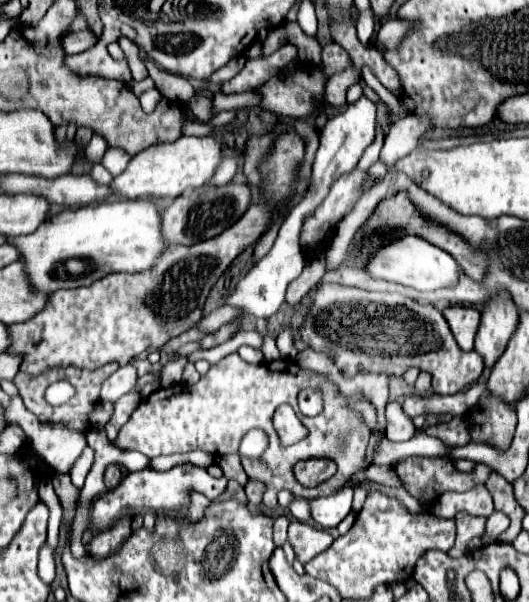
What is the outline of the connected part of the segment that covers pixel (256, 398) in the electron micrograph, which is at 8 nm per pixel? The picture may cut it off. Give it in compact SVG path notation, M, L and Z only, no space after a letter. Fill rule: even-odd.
M236 352L222 358L218 364L212 364L210 370L198 380L194 386L186 384L174 384L170 388L160 388L152 392L140 406L132 412L130 420L122 426L116 446L120 450L136 450L146 454L148 458L156 458L162 454L182 454L190 450L204 450L216 456L222 454L238 454L238 446L246 432L260 428L268 436L268 448L258 458L242 456L242 468L248 474L248 478L262 480L268 486L268 496L276 496L280 488L296 490L292 478L284 482L282 476L292 476L292 472L286 472L286 464L294 464L300 458L334 458L338 464L338 470L344 470L346 454L364 454L366 444L370 438L370 428L364 422L364 418L358 412L352 412L346 416L346 404L352 404L356 400L368 402L362 394L346 396L340 392L338 384L332 382L328 374L320 374L314 370L304 370L298 366L296 360L274 360L274 362L262 362L262 364L248 364L244 362ZM302 386L318 386L324 392L324 412L308 418L300 414L300 420L308 428L308 438L296 446L290 446L286 450L280 450L278 438L272 428L272 414L280 404L298 406L296 396ZM352 430L348 438L348 448L338 454L334 450L334 440L340 436L340 432ZM302 448L304 454L298 454Z

